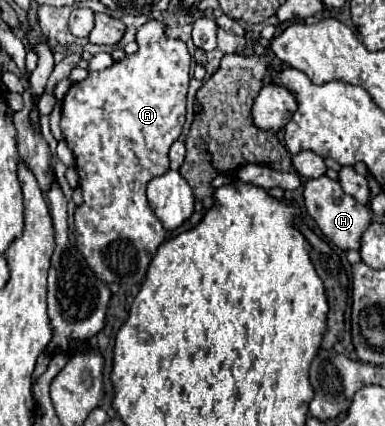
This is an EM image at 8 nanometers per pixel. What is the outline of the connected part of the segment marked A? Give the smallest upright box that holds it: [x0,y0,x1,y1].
[61,20,191,284]

